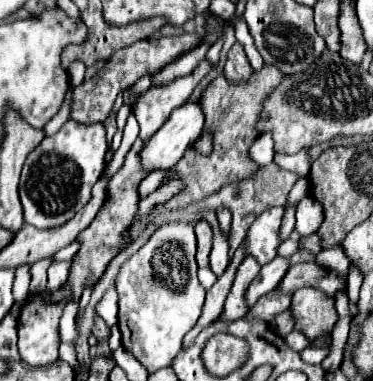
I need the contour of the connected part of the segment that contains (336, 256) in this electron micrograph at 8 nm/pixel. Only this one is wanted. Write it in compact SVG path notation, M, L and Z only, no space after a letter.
M332 247L332 249L322 249L318 255L316 255L316 263L328 271L334 271L340 279L348 279L348 267L350 267L350 261L348 257L344 255L342 247Z

